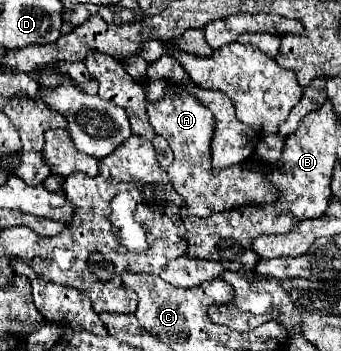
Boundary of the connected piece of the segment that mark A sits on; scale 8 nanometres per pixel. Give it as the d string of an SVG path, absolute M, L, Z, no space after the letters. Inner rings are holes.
M181 85L177 89L165 93L163 99L147 105L147 117L153 125L153 131L167 139L169 147L175 153L173 165L167 169L175 191L183 198L181 216L208 217L215 211L231 211L243 205L273 205L279 201L281 191L265 179L263 161L251 159L241 165L231 165L221 173L213 173L211 169L211 137L215 129L213 113L197 101L191 93L187 93Z

